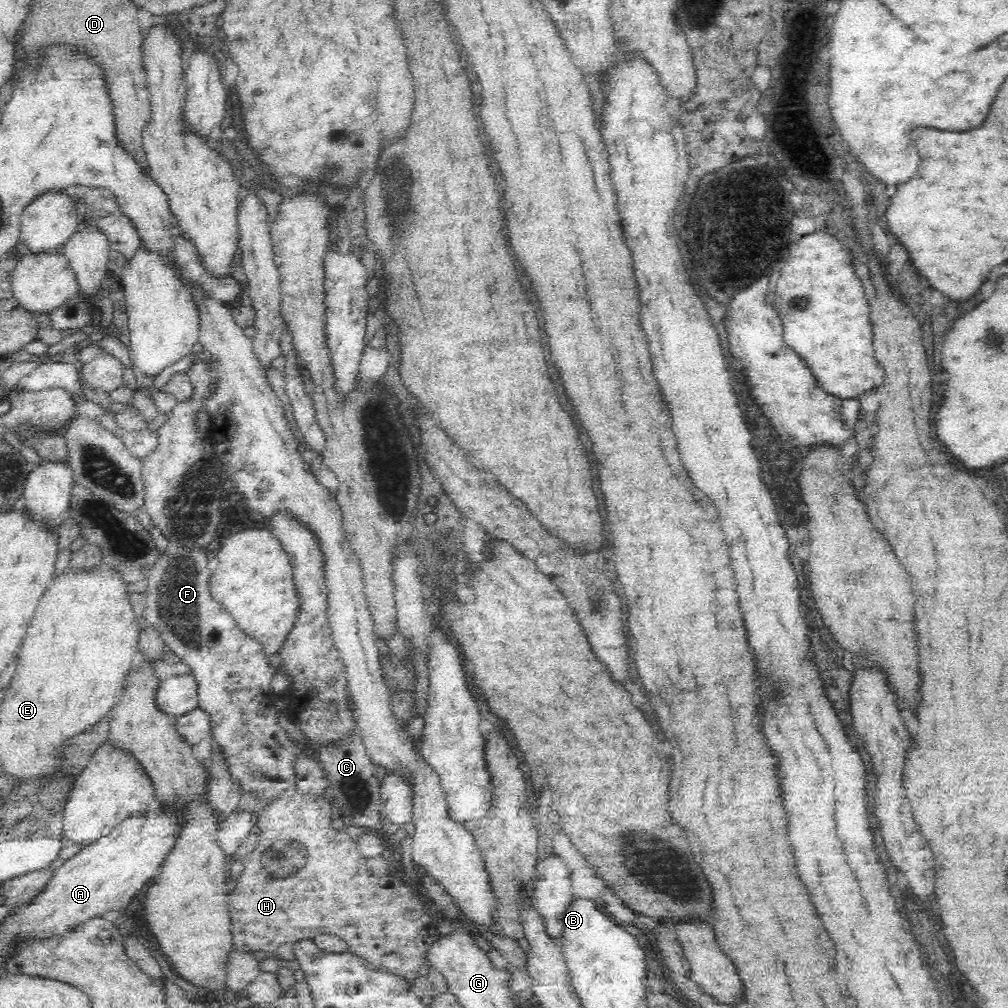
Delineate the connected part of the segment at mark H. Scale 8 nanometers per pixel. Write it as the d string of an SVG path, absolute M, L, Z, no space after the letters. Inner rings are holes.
M295 790L286 791L276 795L267 803L264 803L256 812L257 824L261 829L258 837L258 845L243 859L244 870L237 880L236 887L231 891L226 904L229 910L231 920L231 937L233 949L241 952L252 953L258 950L277 955L281 960L294 960L295 954L293 951L294 944L299 940L313 940L316 936L332 935L341 938L347 944L347 952L352 955L359 956L373 967L382 969L394 976L399 976L402 979L407 979L411 982L419 977L418 970L420 966L427 963L428 947L438 940L440 932L432 923L430 916L426 913L424 900L420 900L416 890L411 888L409 884L404 883L399 876L382 876L382 884L378 886L378 878L372 876L366 867L366 859L358 850L357 841L349 840L342 835L341 830L334 827L335 821L335 804L330 803L322 796L310 796L298 793Z

